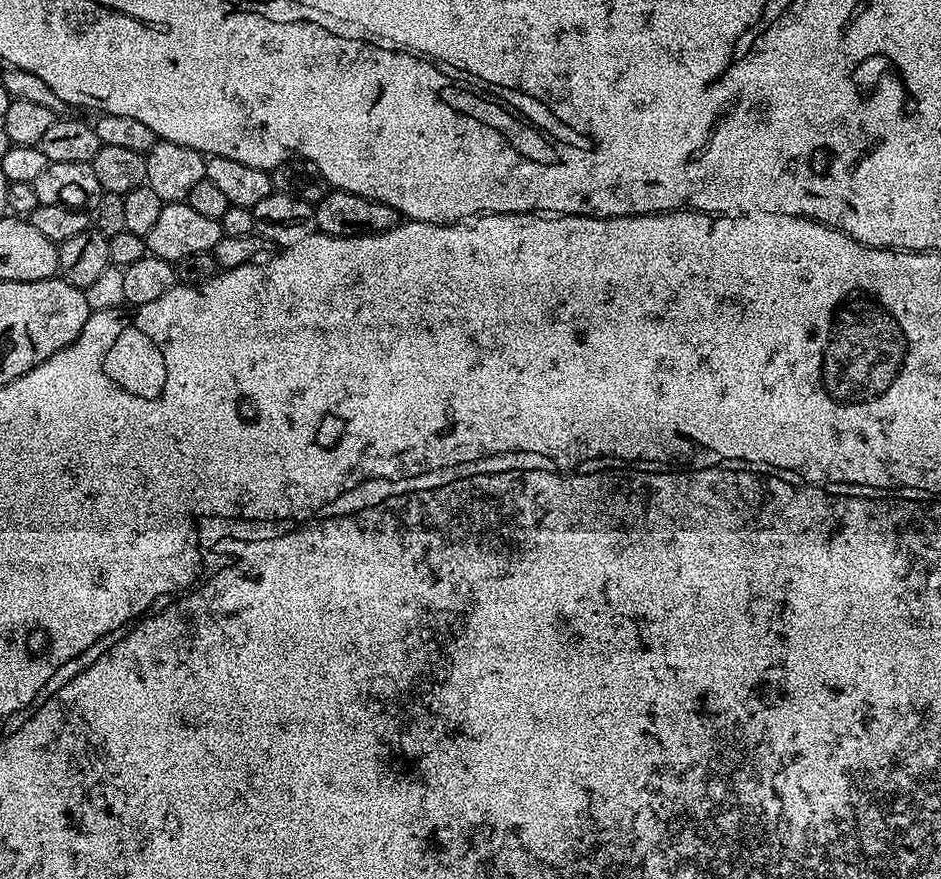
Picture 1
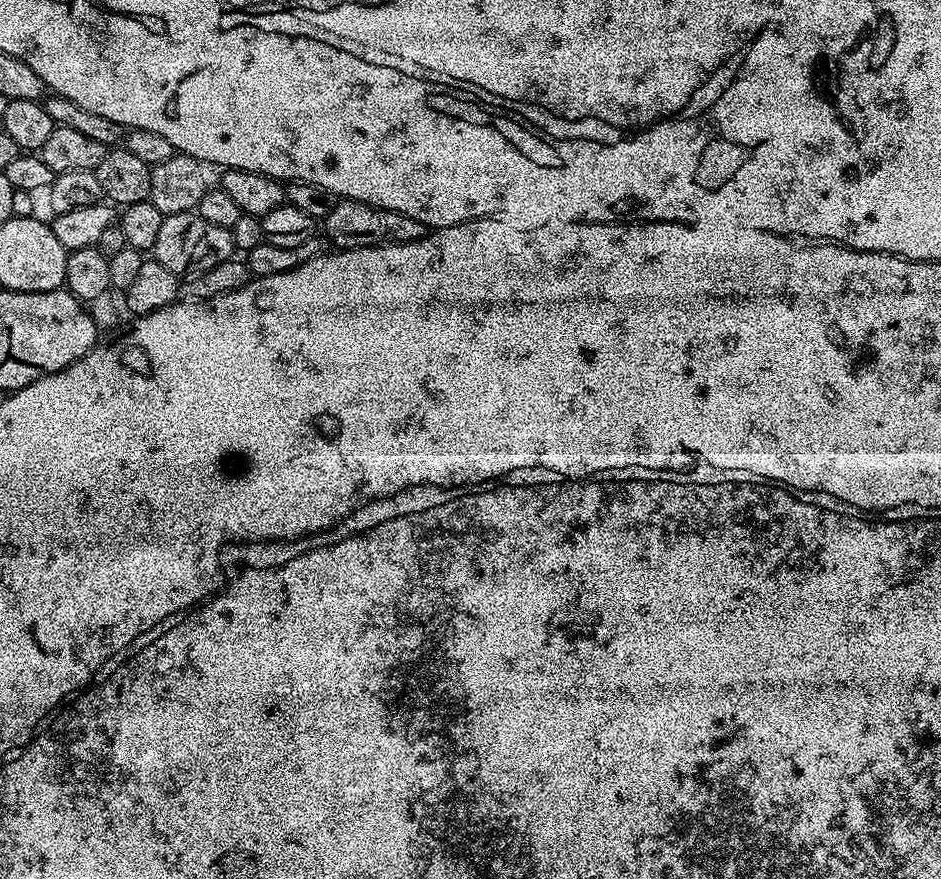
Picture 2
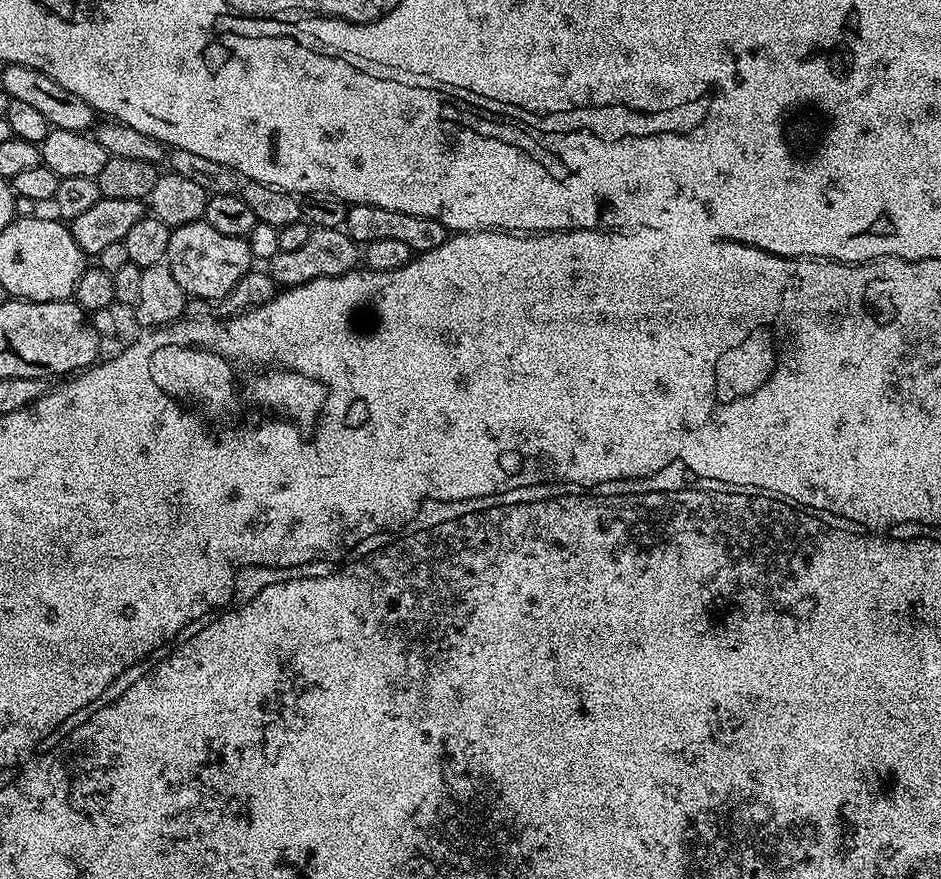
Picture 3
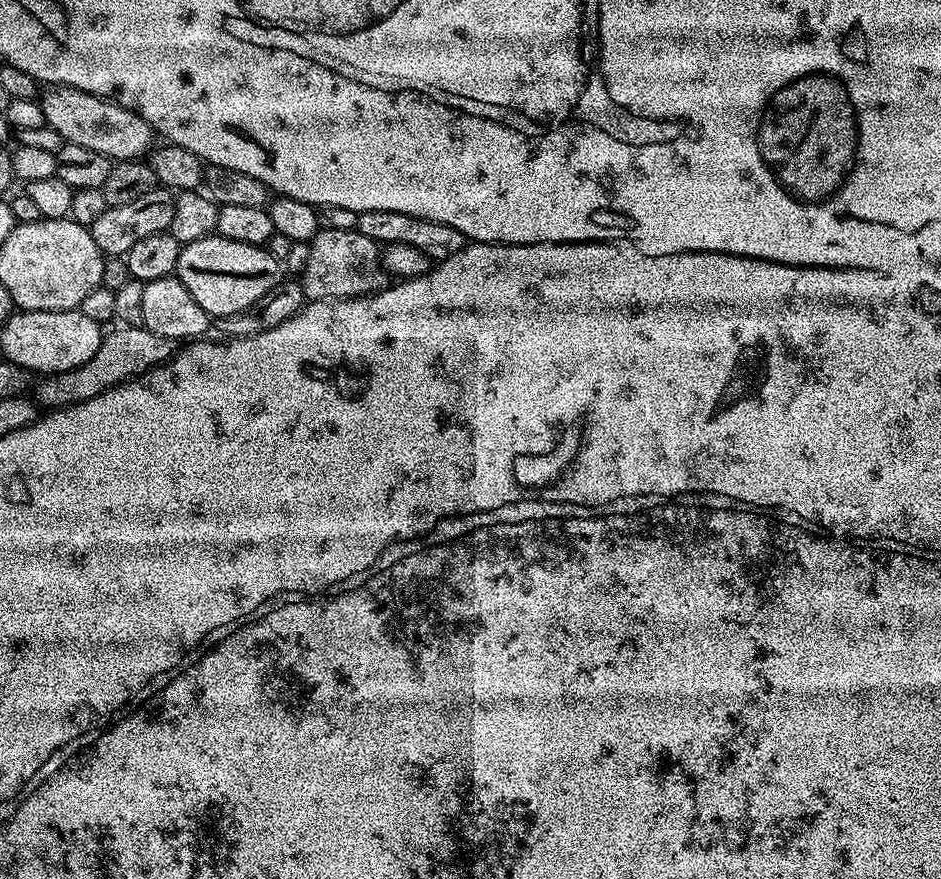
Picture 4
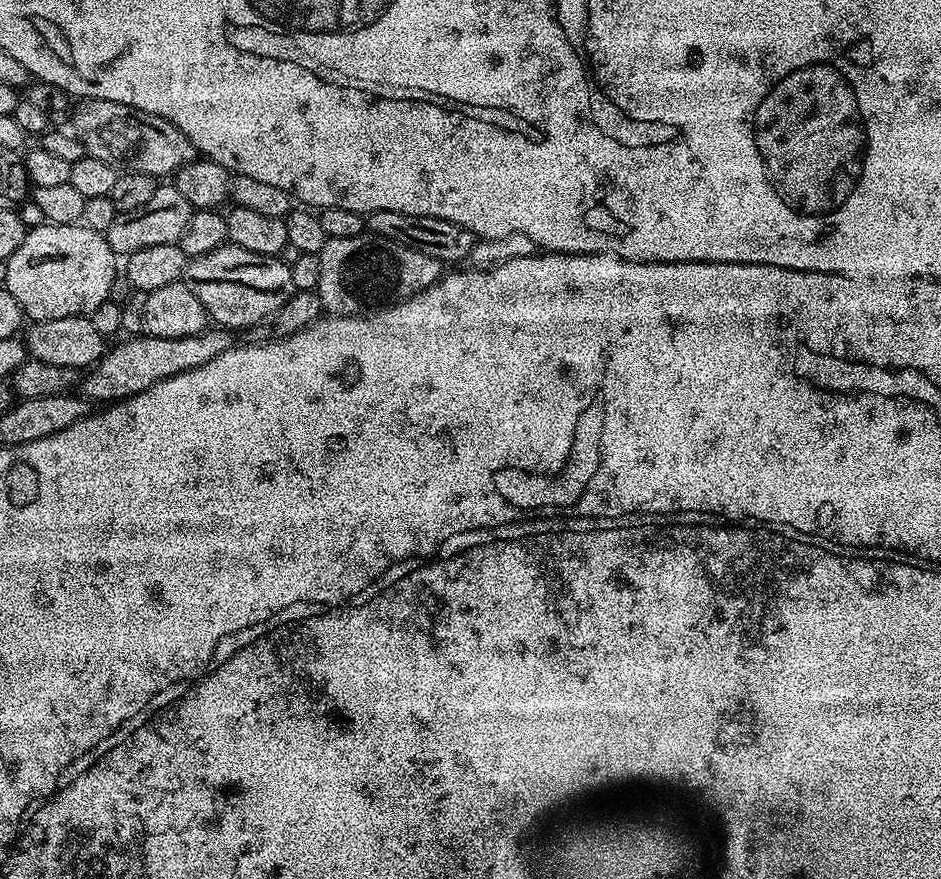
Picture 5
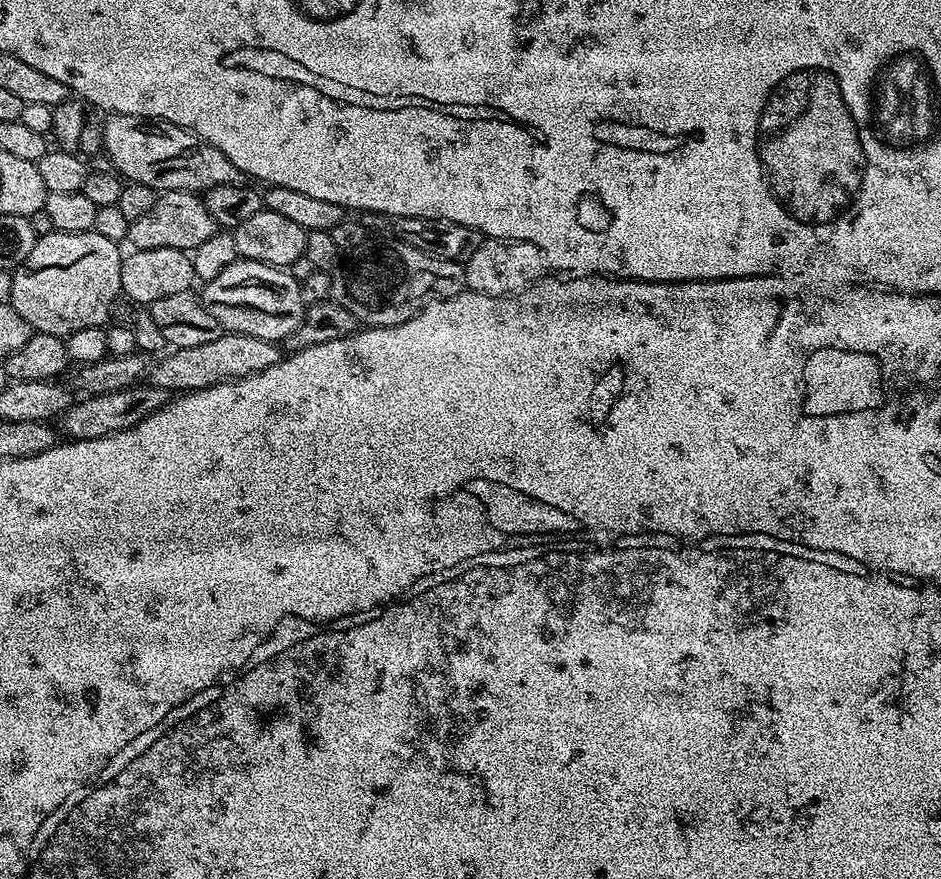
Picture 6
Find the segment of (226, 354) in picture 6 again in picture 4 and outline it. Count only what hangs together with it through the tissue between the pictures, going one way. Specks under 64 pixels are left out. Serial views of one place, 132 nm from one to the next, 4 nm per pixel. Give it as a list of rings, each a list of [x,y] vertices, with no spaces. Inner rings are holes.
[[[116,326],[112,333],[105,335],[98,346],[98,354],[90,358],[90,362],[82,362],[82,366],[74,366],[74,370],[62,370],[43,377],[44,380],[36,388],[35,399],[44,410],[69,408],[78,402],[86,402],[90,398],[98,398],[106,390],[125,380],[148,372],[169,359],[174,352],[174,341],[162,338],[162,334],[154,334],[143,326]]]

